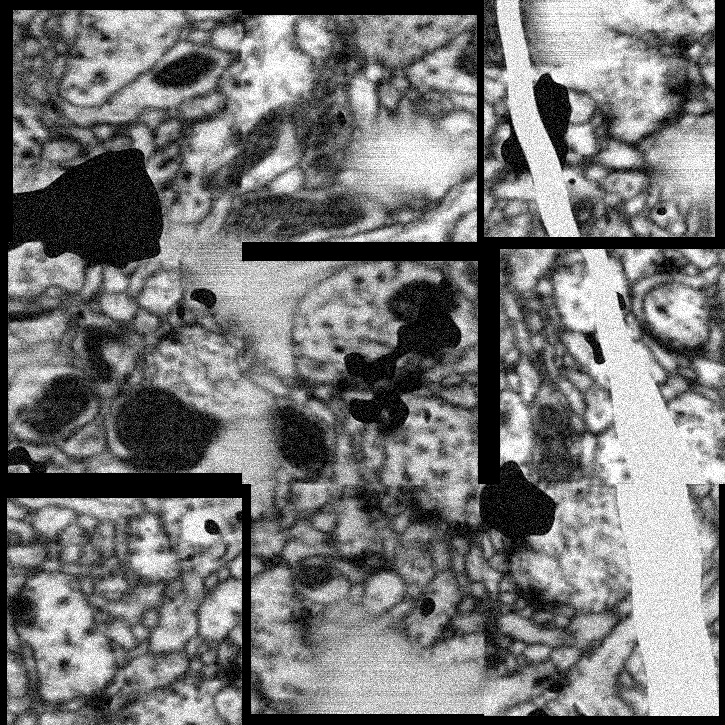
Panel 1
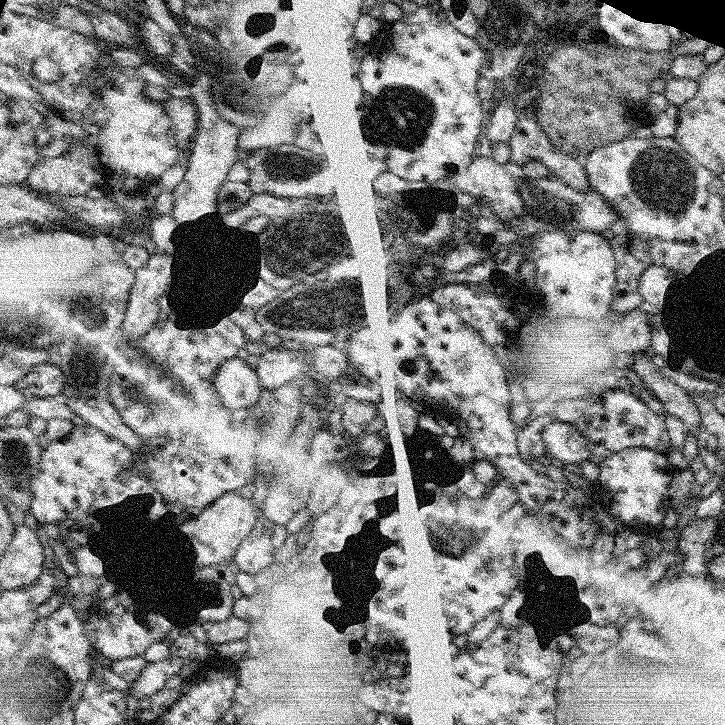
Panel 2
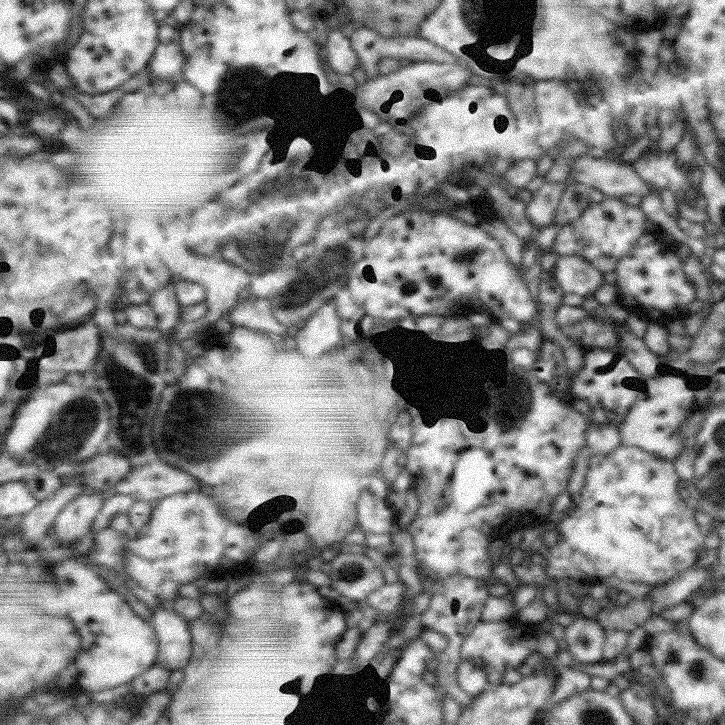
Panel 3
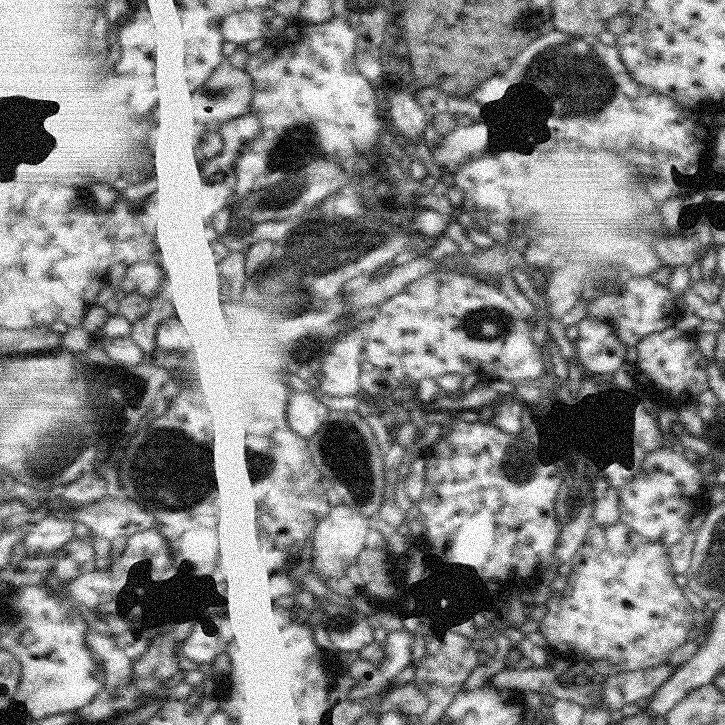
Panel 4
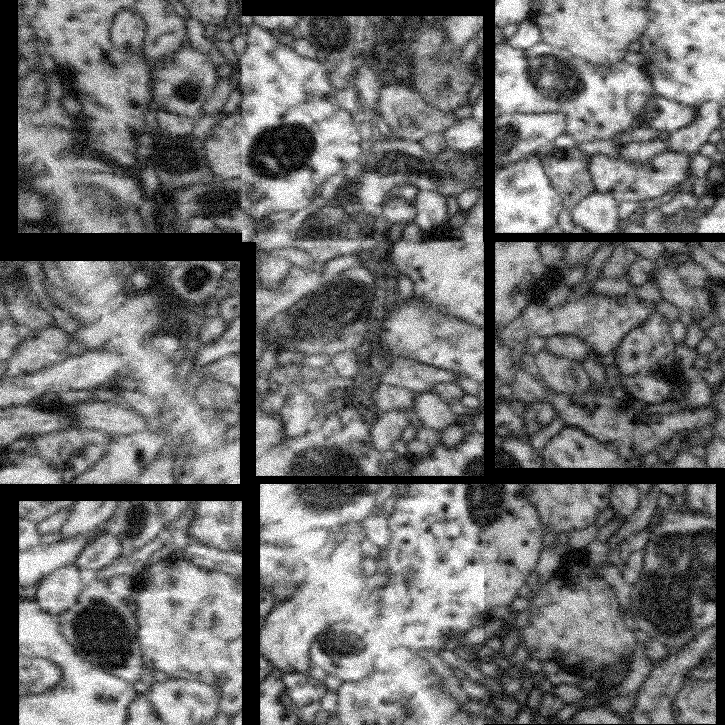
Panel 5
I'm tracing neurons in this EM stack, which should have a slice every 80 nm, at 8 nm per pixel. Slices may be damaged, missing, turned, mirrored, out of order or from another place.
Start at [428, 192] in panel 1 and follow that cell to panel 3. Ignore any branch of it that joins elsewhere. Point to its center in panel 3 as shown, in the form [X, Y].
[477, 123]

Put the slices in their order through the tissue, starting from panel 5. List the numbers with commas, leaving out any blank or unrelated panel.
5, 2, 3, 4, 1

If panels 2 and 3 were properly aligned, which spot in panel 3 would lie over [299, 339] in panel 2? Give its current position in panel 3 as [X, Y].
[317, 309]

